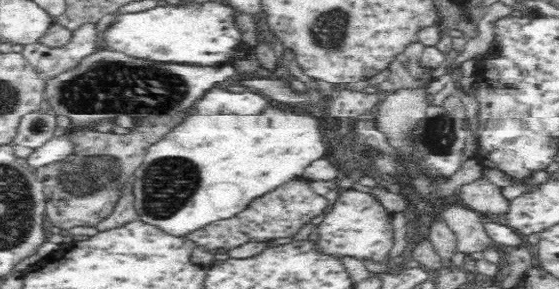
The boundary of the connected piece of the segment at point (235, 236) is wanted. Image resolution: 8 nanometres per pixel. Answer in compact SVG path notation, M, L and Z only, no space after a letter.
M300 177L283 183L282 186L275 187L260 197L255 197L232 218L210 223L196 231L190 231L186 233L185 237L194 243L196 248L204 248L208 251L212 249L230 251L235 247L244 247L244 243L262 243L294 236L303 225L310 223L320 213L324 214L324 209L330 204L325 197L313 193L309 181Z

